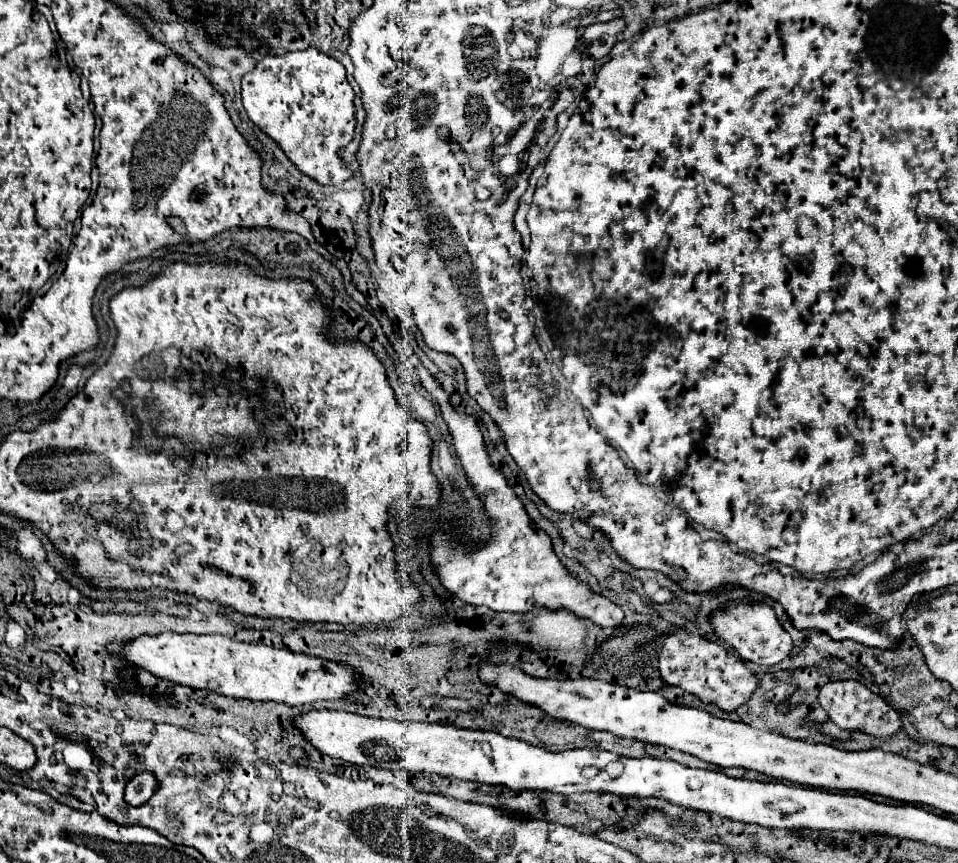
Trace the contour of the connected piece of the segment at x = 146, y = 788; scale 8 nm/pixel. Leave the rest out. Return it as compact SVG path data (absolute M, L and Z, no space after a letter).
M141 771L137 775L133 775L127 781L125 787L125 801L129 805L143 805L149 801L149 797L153 797L153 793L159 789L159 781L153 773Z

